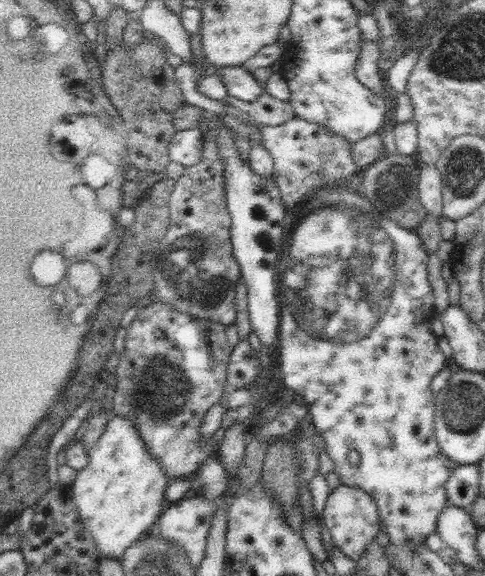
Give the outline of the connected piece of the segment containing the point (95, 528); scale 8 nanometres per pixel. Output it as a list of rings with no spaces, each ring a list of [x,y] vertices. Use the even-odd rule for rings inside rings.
[[[111,416],[100,438],[89,453],[88,464],[77,471],[76,478],[68,486],[68,494],[77,506],[84,530],[88,531],[96,541],[98,554],[102,557],[114,557],[120,560],[124,551],[146,534],[154,531],[162,512],[162,502],[169,488],[169,476],[165,473],[161,462],[149,453],[148,447],[141,439],[138,429],[126,418]]]

